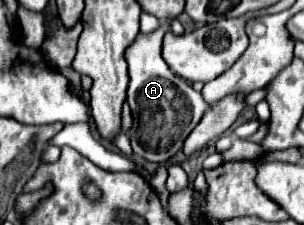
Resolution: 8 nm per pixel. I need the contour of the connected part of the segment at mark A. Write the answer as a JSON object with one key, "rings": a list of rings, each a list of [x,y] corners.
{"rings":[[[168,21],[164,27],[150,35],[138,35],[136,41],[128,47],[126,61],[128,61],[128,73],[130,73],[130,85],[128,85],[128,103],[132,109],[132,129],[128,131],[130,145],[134,149],[134,155],[140,159],[146,159],[150,163],[166,163],[172,159],[184,143],[184,137],[194,129],[194,125],[200,121],[200,117],[208,111],[208,103],[204,97],[178,97],[180,87],[174,83],[176,75],[168,69],[166,61],[162,59],[162,37],[168,29]]]}

